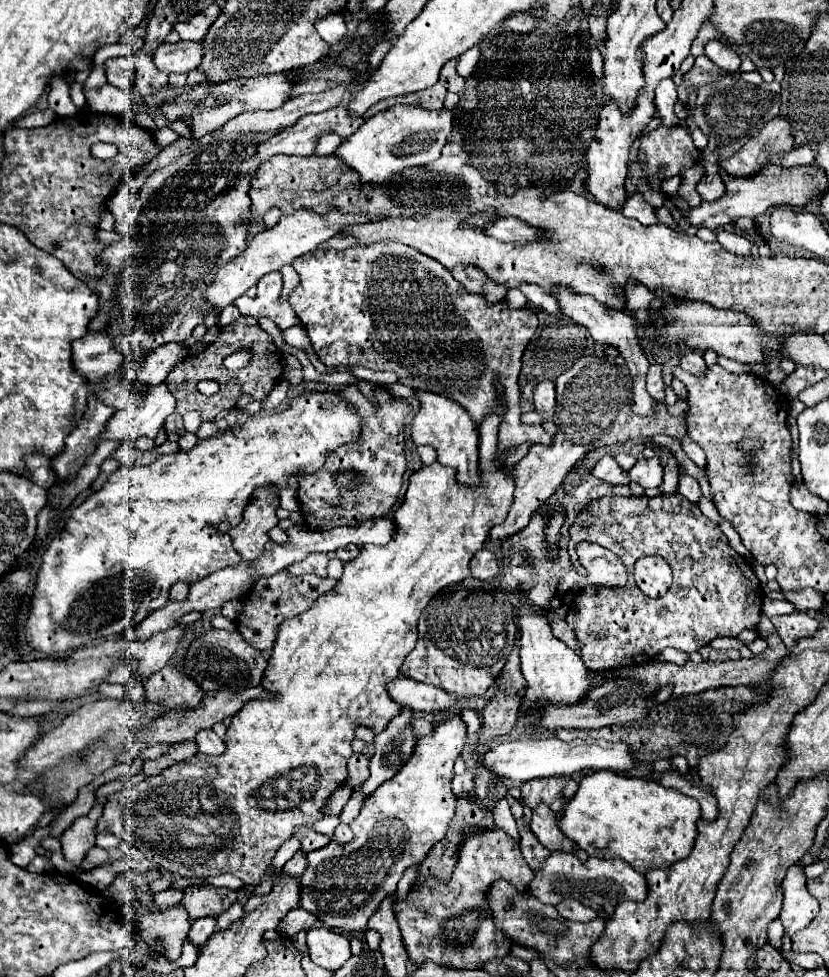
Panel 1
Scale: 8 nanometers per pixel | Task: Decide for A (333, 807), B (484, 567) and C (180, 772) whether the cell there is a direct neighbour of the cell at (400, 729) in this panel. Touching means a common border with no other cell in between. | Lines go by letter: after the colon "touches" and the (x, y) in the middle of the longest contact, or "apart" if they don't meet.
A: touches (347, 802)
B: apart
C: touches (389, 721)

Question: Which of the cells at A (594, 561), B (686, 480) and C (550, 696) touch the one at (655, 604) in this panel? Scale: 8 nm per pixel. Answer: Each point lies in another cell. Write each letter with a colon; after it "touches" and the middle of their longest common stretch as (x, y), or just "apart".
A: touches (613, 553)
B: touches (686, 497)
C: touches (585, 664)

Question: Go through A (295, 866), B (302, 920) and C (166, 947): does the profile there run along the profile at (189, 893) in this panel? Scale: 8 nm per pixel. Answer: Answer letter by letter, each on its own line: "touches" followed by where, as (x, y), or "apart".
A: apart
B: apart
C: touches (185, 911)

